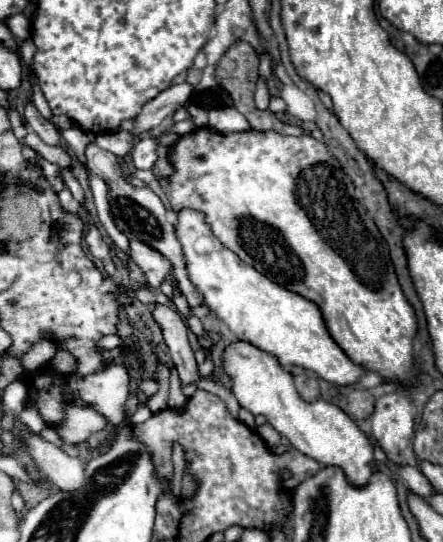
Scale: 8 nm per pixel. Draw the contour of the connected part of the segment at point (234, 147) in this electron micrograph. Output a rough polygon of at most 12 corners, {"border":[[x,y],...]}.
{"border":[[198,129],[170,205],[416,379],[416,313],[322,141]]}

